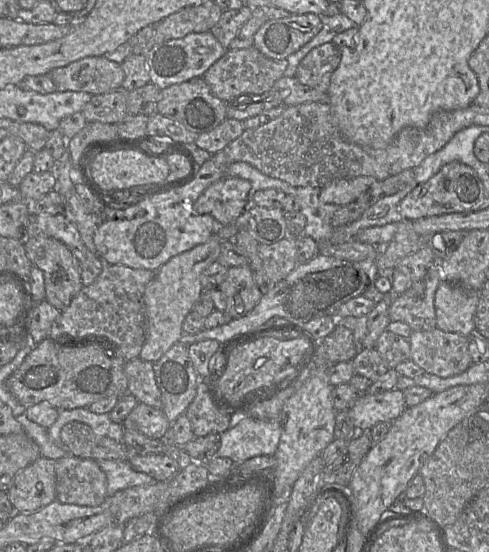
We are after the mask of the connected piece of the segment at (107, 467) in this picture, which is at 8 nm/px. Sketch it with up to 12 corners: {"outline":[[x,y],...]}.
{"outline":[[95,460],[107,478],[107,497],[157,481],[127,461]]}

